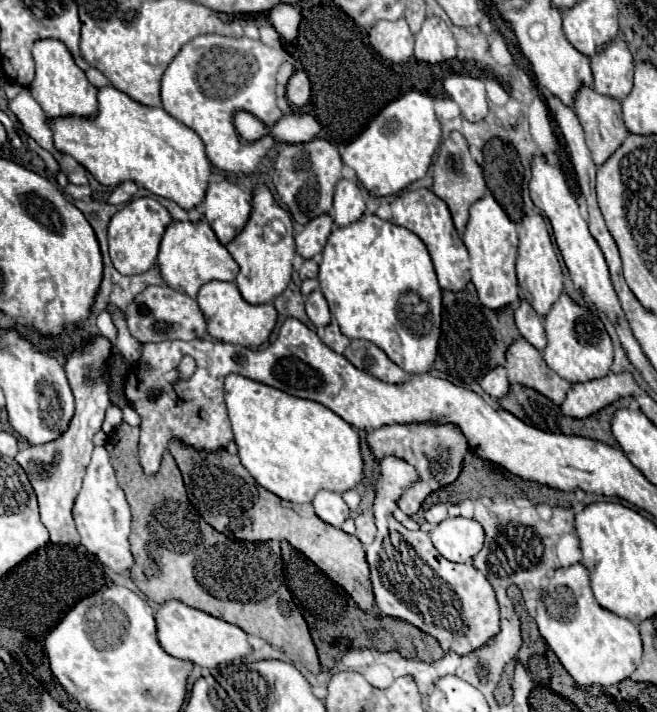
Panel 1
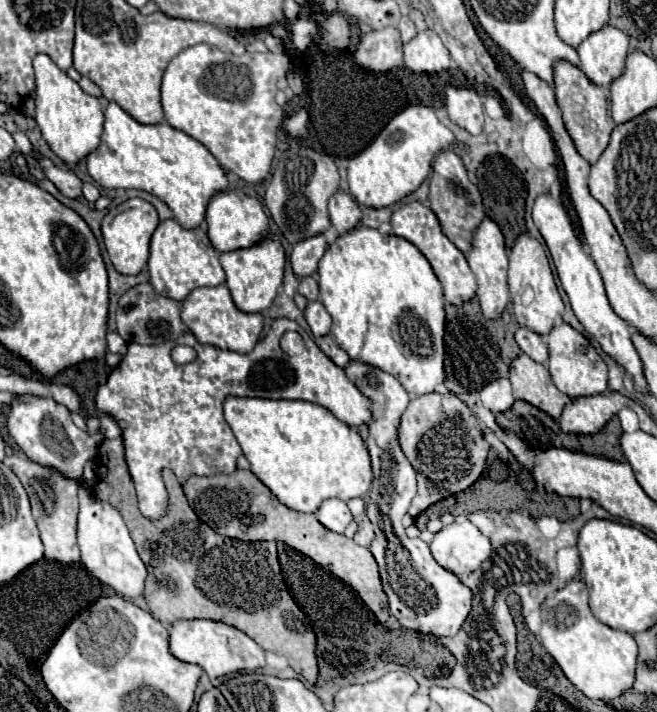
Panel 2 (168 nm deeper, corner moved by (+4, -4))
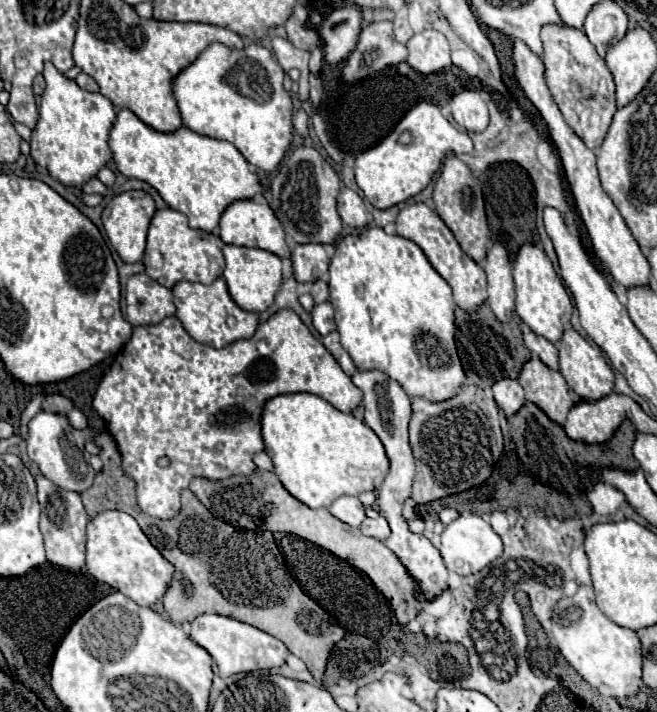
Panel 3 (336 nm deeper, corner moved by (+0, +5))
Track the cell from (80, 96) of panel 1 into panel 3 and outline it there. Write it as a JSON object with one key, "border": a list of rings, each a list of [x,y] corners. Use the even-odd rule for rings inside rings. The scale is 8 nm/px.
{"border":[[[46,62],[44,78],[46,90],[42,94],[38,122],[30,140],[32,158],[36,164],[44,166],[58,182],[66,186],[82,186],[90,178],[96,178],[100,168],[112,160],[108,134],[116,120],[114,106],[102,94],[82,90],[76,82],[60,74],[50,62]]]}

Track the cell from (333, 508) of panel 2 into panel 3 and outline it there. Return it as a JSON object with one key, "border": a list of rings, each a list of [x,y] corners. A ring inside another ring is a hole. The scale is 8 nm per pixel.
{"border":[[[342,496],[338,500],[334,500],[334,504],[328,508],[332,516],[336,516],[338,520],[350,524],[350,526],[360,526],[362,520],[366,518],[366,508],[362,506],[362,502],[356,496]]]}

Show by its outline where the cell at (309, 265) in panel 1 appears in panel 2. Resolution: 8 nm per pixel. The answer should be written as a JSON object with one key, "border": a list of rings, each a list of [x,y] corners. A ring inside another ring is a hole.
{"border":[[[312,275],[302,277],[298,291],[300,291],[308,301],[316,301],[316,299],[318,299],[318,283],[316,283],[316,277],[312,277]]]}

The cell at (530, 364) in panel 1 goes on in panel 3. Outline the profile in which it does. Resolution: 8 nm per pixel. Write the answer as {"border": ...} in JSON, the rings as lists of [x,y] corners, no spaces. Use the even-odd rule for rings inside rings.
{"border":[[[534,356],[522,368],[518,382],[526,390],[528,402],[544,410],[552,422],[564,426],[566,414],[576,404],[576,396],[572,396],[560,372],[550,370],[540,358]]]}

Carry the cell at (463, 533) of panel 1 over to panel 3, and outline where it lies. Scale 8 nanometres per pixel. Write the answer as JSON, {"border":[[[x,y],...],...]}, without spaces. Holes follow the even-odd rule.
{"border":[[[464,512],[464,514],[460,514],[460,518],[456,518],[452,524],[448,524],[444,528],[440,554],[442,554],[444,564],[450,572],[456,572],[460,576],[468,576],[468,574],[480,572],[482,568],[490,566],[496,558],[502,556],[502,540],[482,516],[472,514],[472,512]]]}

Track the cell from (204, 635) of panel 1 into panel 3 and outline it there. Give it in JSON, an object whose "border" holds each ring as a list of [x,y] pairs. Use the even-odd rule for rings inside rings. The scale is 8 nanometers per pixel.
{"border":[[[218,614],[198,616],[190,624],[190,638],[208,650],[208,654],[212,656],[212,660],[218,666],[220,678],[228,678],[228,676],[240,674],[240,672],[280,668],[290,654],[286,644],[280,642],[278,638],[274,638],[274,636],[270,636],[270,634],[250,626],[250,624],[244,624],[244,622],[234,620],[234,618],[218,616]]]}

